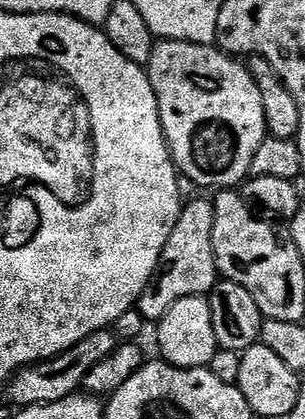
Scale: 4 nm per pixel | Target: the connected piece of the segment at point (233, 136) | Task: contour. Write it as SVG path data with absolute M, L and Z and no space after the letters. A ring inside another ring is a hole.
M158 40L149 56L147 72L155 91L169 155L180 176L212 191L229 191L240 186L249 177L251 159L255 157L259 143L265 141L267 136L263 95L259 95L259 87L255 87L255 79L249 74L248 68L213 45Z

